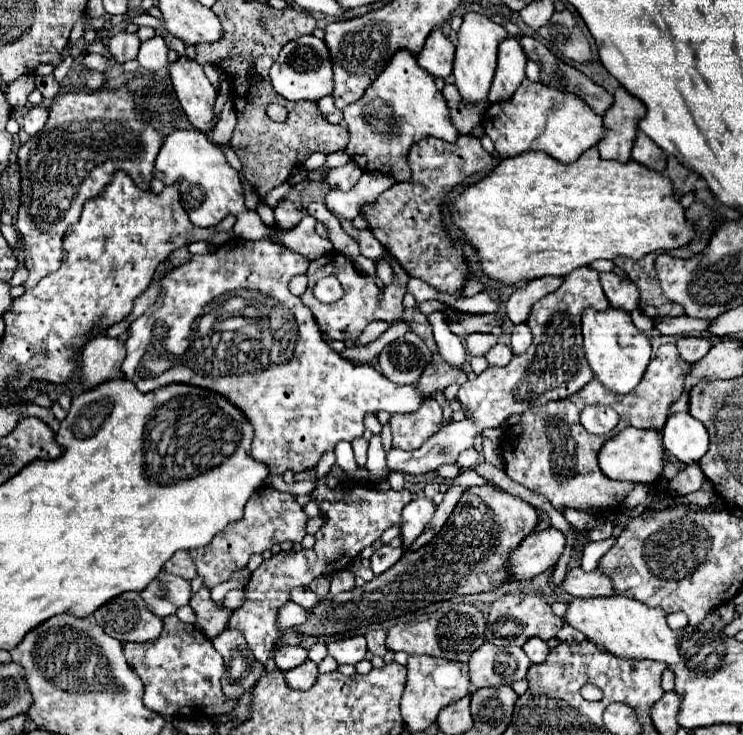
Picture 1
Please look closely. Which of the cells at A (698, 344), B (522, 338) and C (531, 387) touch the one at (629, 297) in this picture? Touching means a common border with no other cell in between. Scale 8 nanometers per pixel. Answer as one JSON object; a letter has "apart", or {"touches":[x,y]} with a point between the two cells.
{"A":"apart","B":"apart","C":{"touches":[602,289]}}

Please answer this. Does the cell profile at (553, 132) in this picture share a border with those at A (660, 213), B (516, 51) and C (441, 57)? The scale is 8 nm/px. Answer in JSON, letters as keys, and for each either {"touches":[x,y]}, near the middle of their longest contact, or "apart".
{"A":{"touches":[549,155]},"B":{"touches":[511,97]},"C":"apart"}

